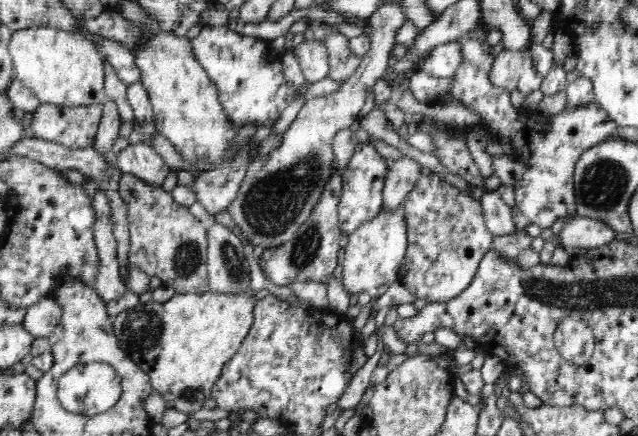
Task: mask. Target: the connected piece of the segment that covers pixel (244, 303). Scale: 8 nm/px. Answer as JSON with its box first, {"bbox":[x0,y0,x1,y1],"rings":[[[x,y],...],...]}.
{"bbox":[113,288,256,414],"rings":[[[251,288],[235,294],[212,292],[210,289],[203,294],[174,294],[165,303],[138,303],[133,308],[120,312],[114,318],[113,331],[120,348],[148,374],[153,391],[166,399],[169,408],[190,414],[202,409],[206,400],[210,399],[210,391],[218,381],[224,363],[236,354],[241,342],[248,336],[256,302]]]}

